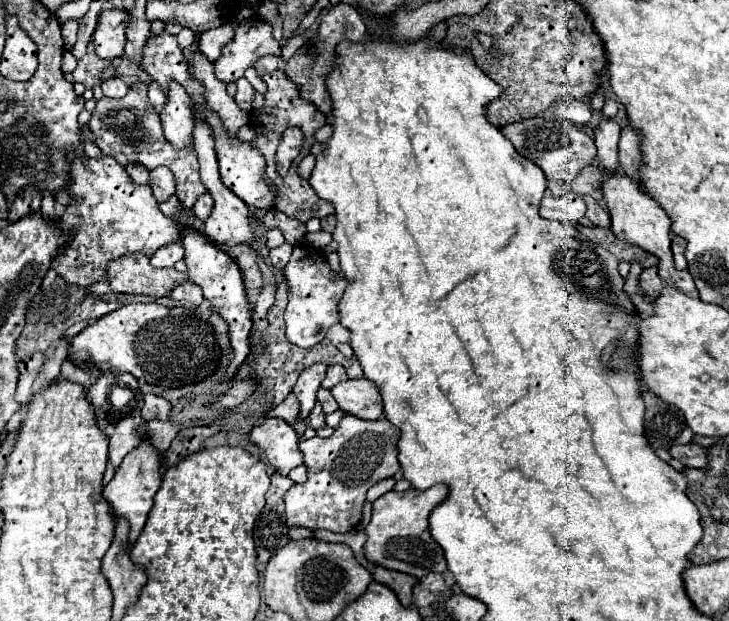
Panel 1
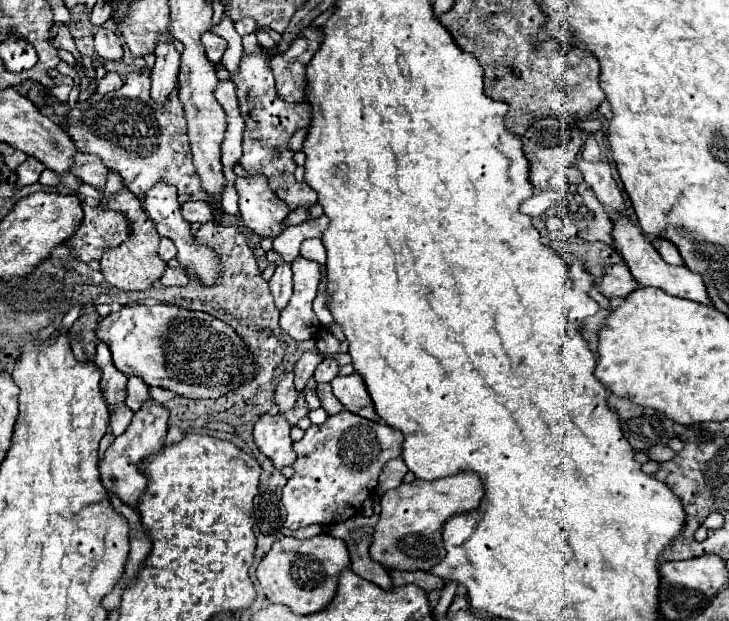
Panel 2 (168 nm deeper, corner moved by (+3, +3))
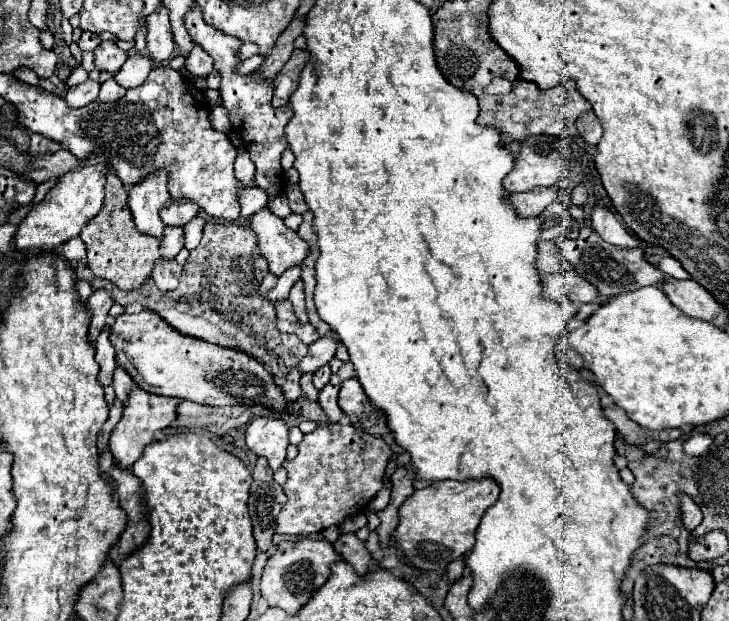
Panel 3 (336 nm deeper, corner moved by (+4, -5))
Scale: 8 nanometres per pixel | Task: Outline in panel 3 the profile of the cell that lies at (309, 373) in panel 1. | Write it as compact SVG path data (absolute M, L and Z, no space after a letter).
M332 335L328 337L320 337L316 343L310 345L306 357L298 363L300 373L314 373L318 371L322 365L326 365L336 353L336 339Z

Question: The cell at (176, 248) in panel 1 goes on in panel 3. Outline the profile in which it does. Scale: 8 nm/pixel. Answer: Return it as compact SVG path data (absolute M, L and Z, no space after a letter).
M166 227L164 239L160 243L160 257L170 261L180 253L182 247L184 247L184 231L180 227Z

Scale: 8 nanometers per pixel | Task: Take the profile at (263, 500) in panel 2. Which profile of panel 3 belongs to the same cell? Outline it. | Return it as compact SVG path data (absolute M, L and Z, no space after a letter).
M258 457L254 471L252 471L252 487L250 487L250 517L252 517L252 525L254 525L254 539L258 543L260 551L270 551L272 549L272 535L276 533L276 517L280 513L280 509L286 503L286 493L282 491L282 487L278 483L274 483L272 479L272 471L266 463L264 457Z

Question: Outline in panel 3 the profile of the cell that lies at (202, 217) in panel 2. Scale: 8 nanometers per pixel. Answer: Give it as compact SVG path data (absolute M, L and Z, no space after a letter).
M170 201L166 211L160 211L160 217L164 217L166 225L184 227L194 217L198 217L198 213L200 213L200 207L196 207L196 203L174 203L174 201Z

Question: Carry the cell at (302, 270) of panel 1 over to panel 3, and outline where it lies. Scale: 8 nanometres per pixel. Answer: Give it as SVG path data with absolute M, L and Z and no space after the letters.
M302 279L294 283L294 287L290 289L290 301L294 305L294 313L298 317L298 321L304 325L308 323L308 317L306 317L306 307L304 307L304 283Z

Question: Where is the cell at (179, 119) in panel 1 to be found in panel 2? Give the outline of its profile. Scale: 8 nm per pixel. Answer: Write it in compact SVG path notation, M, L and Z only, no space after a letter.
M161 39L161 43L157 43L155 57L157 57L157 61L151 69L151 79L153 79L151 97L157 103L163 103L163 101L167 101L167 95L177 85L179 53L177 53L177 49L173 47L173 43L169 39Z

